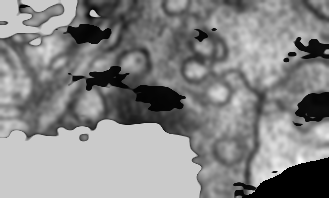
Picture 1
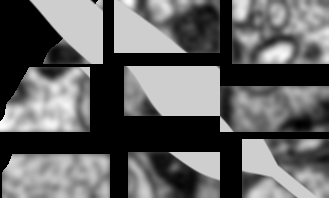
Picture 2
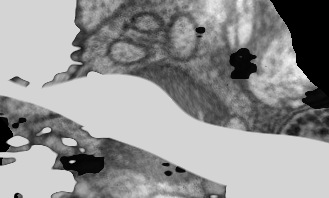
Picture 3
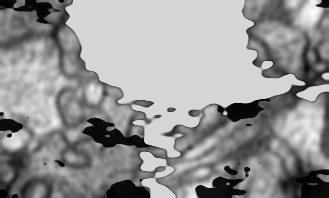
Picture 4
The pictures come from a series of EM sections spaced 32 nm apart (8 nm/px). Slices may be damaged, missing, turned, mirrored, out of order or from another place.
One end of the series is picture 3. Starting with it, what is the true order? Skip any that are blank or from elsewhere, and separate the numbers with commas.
3, 2, 1, 4

